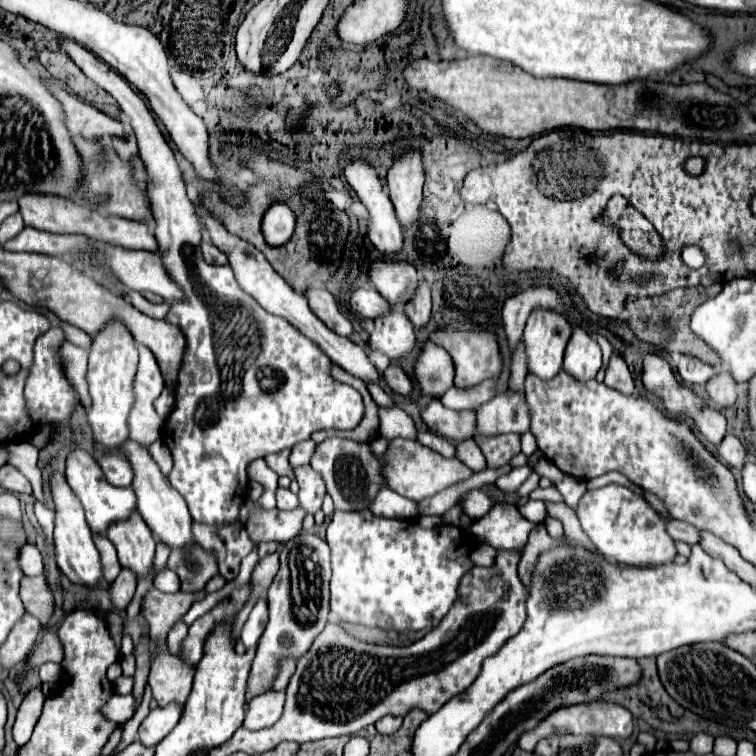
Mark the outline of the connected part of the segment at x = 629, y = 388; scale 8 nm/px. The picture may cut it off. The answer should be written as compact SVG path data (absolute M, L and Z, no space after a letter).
M614 354L610 358L610 366L606 370L604 384L614 388L614 390L620 390L622 394L632 394L634 392L634 382L632 382L632 376L628 372L628 366L618 354Z

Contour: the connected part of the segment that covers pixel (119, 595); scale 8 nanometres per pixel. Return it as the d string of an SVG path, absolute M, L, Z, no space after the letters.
M122 570L118 574L118 578L108 586L108 596L110 596L116 612L126 610L128 602L134 596L134 590L136 590L136 578L132 578L132 574L128 574L128 570Z

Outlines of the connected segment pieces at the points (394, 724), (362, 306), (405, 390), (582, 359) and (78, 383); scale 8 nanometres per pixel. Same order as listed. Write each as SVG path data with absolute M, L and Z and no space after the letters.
M388 714L388 716L384 716L384 718L380 718L380 720L376 722L375 728L380 734L388 736L388 734L394 734L394 732L400 730L402 720L404 720L402 716L392 716L392 714Z
M372 286L358 288L350 298L350 306L354 312L358 312L370 320L376 320L378 316L392 312L392 306L388 304L388 300L384 296L380 296L378 290Z
M390 364L390 366L384 370L384 380L386 380L386 384L390 386L390 390L394 390L394 392L398 392L398 394L410 394L412 388L414 388L414 384L412 384L412 380L408 378L408 374L406 374L400 366L396 366L396 364Z
M574 328L564 354L564 370L578 382L594 380L602 366L602 352L594 338L582 328Z
M66 342L62 354L64 354L66 370L70 374L70 382L72 382L72 386L76 386L76 390L82 398L82 406L88 408L88 388L86 388L88 352L70 344L70 342Z

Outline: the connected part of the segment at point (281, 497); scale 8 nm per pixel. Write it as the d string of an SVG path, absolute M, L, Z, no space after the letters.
M278 488L276 500L278 500L278 508L280 508L280 510L296 510L296 508L298 508L298 496L292 494L292 492L286 490L286 488Z

